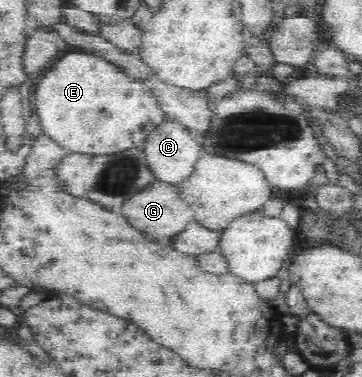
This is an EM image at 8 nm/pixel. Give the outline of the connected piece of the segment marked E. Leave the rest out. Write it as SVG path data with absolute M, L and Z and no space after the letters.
M66 50L65 52L69 54L60 54L61 58L53 64L53 68L49 68L43 74L43 78L37 84L35 98L33 98L33 106L37 108L45 134L51 136L59 146L65 146L79 154L119 152L119 150L141 146L147 132L165 120L163 112L157 108L157 102L153 100L145 84L135 82L133 78L123 74L117 66L103 60L101 56L81 54L82 50L79 52Z

